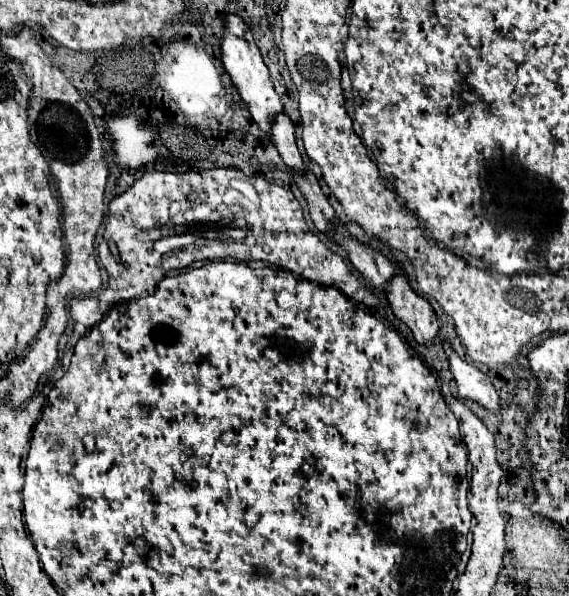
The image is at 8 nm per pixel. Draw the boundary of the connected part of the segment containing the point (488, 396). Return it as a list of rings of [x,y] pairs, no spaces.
[[[447,341],[443,343],[443,349],[447,353],[447,359],[449,359],[449,365],[451,365],[451,373],[453,373],[455,381],[457,381],[461,397],[473,399],[479,405],[483,405],[485,409],[497,411],[499,409],[499,395],[497,395],[495,387],[491,385],[491,379],[481,369],[477,369],[475,365],[465,363],[453,351],[453,347]]]

